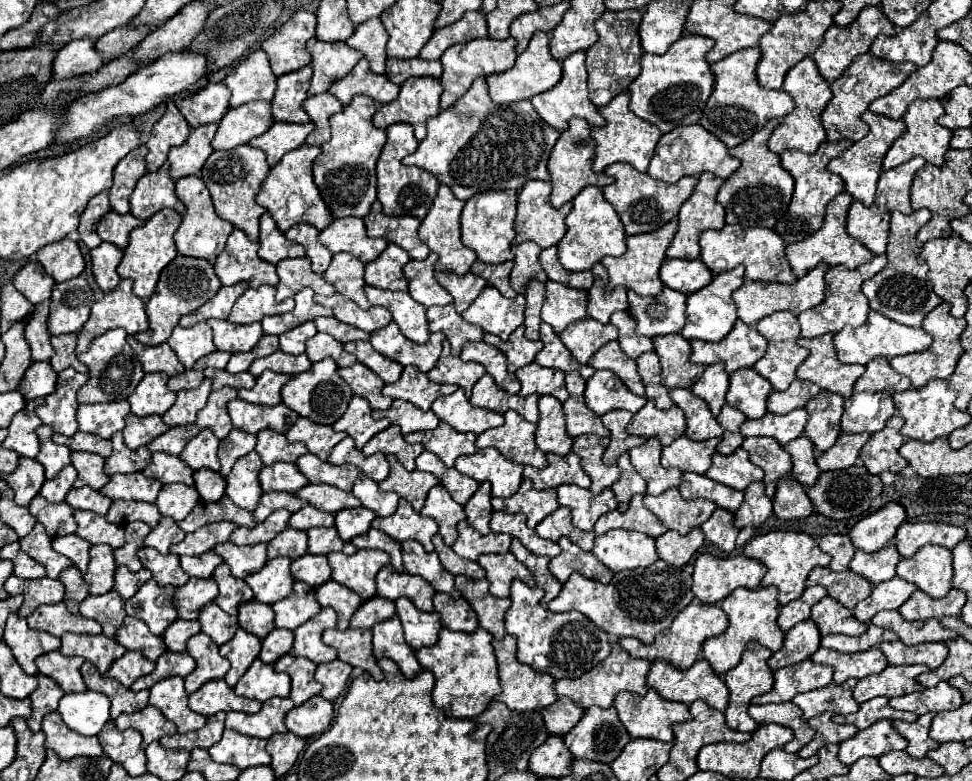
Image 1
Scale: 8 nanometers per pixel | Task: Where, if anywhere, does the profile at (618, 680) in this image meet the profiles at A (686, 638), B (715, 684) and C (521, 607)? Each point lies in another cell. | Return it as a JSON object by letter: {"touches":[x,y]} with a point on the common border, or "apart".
{"A":{"touches":[629,654]},"B":{"touches":[646,675]},"C":{"touches":[590,669]}}

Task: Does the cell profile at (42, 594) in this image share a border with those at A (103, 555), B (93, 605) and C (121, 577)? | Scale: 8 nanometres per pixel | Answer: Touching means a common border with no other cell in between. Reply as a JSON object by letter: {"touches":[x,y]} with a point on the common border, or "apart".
{"A":"apart","B":"apart","C":"apart"}

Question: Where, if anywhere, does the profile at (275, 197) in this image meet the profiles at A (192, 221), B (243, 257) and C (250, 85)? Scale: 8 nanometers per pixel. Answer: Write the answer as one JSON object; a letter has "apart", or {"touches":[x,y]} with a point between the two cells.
{"A":"apart","B":"apart","C":"apart"}

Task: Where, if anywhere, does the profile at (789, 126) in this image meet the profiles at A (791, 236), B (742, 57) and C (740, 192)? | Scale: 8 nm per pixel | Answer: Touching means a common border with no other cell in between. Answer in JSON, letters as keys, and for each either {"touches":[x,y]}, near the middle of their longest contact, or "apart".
{"A":{"touches":[802,151]},"B":{"touches":[791,99]},"C":{"touches":[769,138]}}

